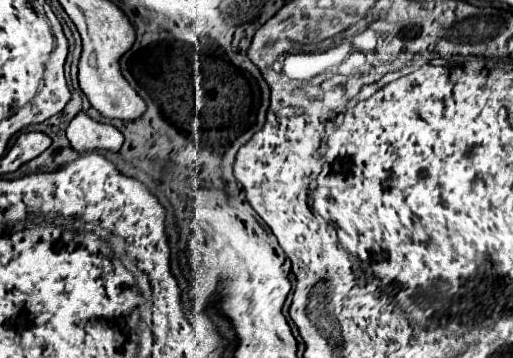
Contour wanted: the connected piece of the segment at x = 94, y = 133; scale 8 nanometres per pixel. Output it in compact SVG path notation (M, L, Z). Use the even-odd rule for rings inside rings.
M80 111L66 129L68 141L76 151L84 149L110 149L118 151L124 137L114 125L104 125L90 119L84 111Z

